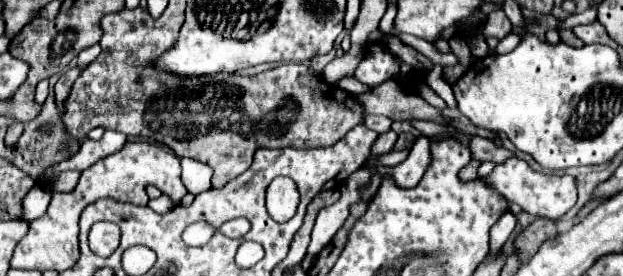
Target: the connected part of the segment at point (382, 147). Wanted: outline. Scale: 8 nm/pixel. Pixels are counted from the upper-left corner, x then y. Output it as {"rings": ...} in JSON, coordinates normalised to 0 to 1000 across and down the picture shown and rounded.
{"rings":[[[616,478],[616,486],[610,486],[607,493],[607,507],[600,514],[600,529],[597,529],[597,558],[623,558],[626,543],[629,543],[629,529],[632,529],[632,514],[636,514],[636,500],[639,500],[639,486],[636,478]]]}

